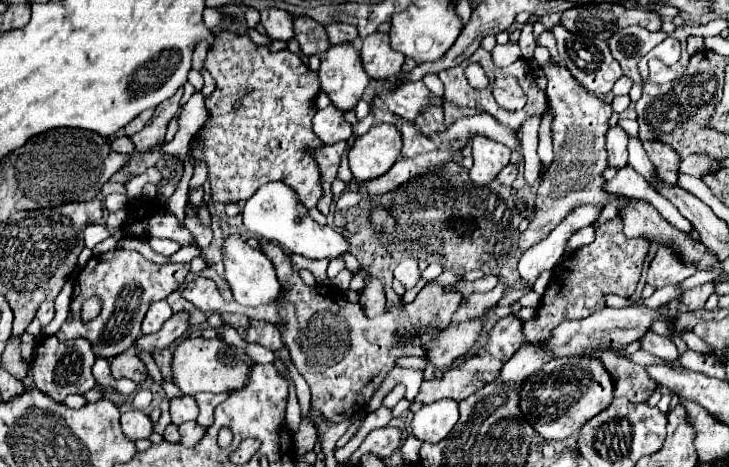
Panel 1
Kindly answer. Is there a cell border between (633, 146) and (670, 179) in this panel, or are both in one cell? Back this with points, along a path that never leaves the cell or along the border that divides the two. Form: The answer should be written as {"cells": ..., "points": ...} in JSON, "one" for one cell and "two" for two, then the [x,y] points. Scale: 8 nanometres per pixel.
{"cells":"two","points":[[642,142],[643,147],[647,152],[648,158],[651,160],[652,166],[655,168],[656,178],[660,180],[661,186]]}

